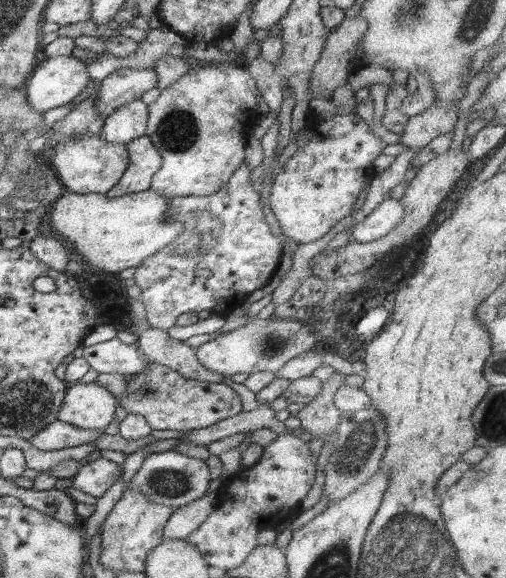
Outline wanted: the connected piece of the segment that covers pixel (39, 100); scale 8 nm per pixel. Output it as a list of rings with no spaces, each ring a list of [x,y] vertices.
[[[72,55],[60,56],[39,63],[22,88],[26,90],[29,106],[40,113],[44,113],[49,109],[70,103],[77,95],[82,93],[89,79],[88,64]]]

